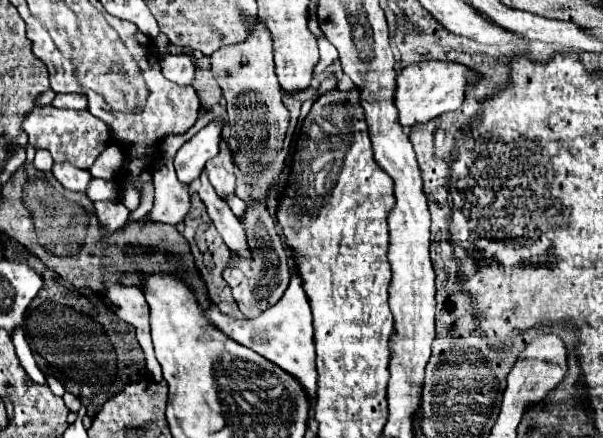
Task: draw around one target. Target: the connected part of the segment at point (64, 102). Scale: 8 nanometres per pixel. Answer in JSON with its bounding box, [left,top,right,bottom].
[52,93,86,109]

